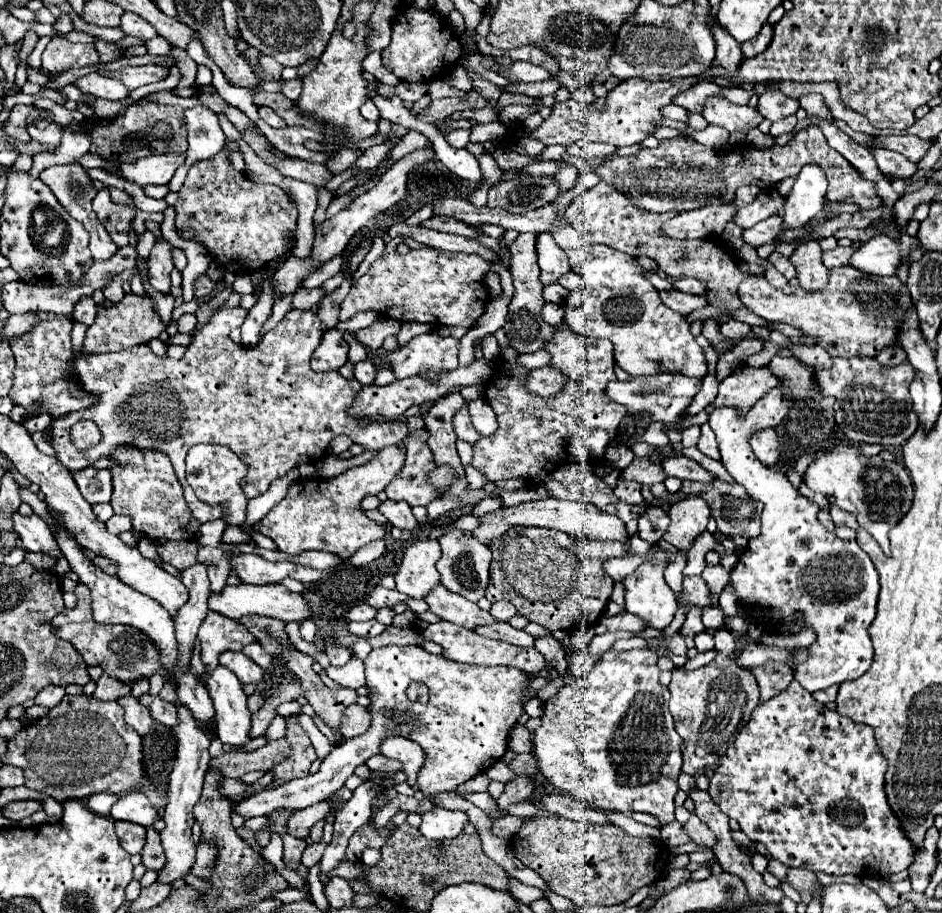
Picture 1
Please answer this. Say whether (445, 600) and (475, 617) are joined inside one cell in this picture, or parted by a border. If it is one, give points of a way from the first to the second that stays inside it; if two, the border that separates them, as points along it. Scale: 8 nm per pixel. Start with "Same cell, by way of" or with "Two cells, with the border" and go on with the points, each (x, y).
Same cell, by way of (460, 603)

